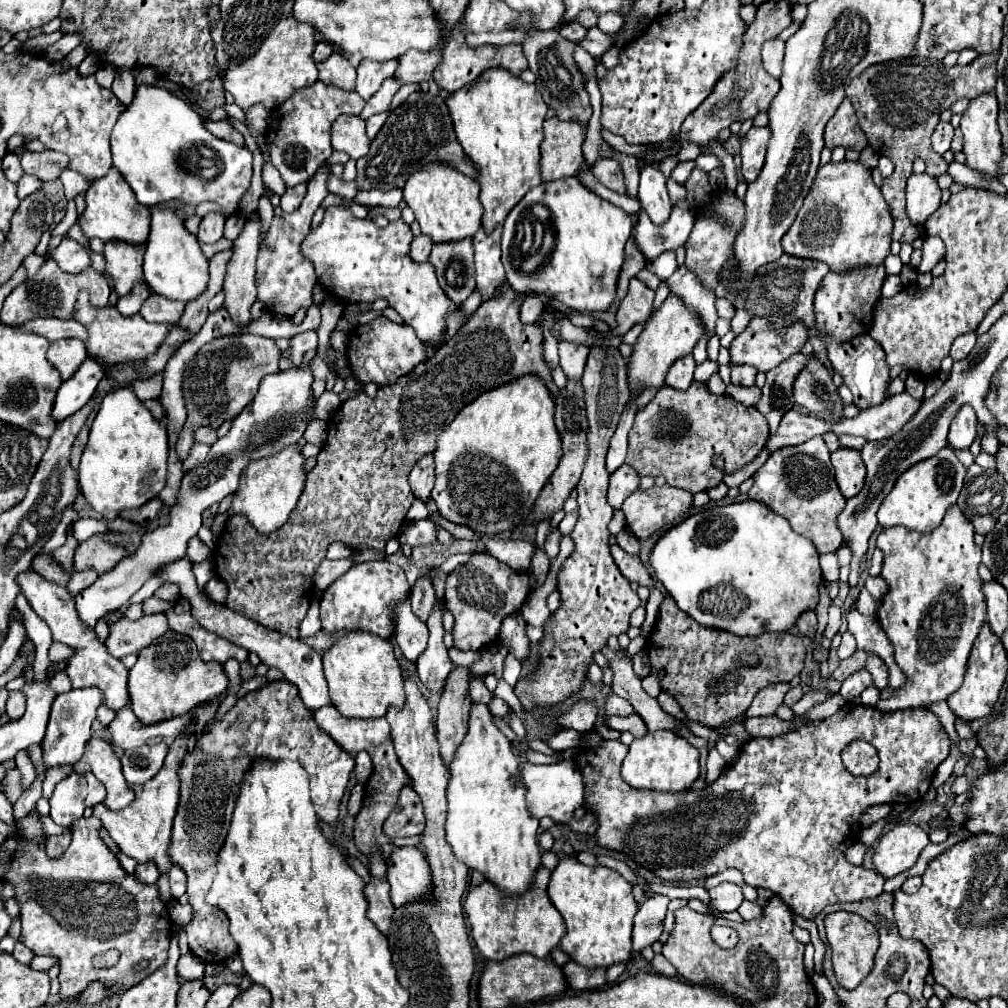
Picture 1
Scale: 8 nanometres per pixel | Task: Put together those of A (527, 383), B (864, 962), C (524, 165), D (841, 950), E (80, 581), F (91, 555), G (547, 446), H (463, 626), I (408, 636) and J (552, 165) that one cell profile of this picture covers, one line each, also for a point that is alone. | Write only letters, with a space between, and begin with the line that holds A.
A G
B D
C
E
F
H
I
J

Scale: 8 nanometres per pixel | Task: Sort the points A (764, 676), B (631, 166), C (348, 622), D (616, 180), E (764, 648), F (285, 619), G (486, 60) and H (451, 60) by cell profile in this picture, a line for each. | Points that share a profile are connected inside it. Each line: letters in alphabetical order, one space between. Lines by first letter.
A E
B
C
D
F
G H

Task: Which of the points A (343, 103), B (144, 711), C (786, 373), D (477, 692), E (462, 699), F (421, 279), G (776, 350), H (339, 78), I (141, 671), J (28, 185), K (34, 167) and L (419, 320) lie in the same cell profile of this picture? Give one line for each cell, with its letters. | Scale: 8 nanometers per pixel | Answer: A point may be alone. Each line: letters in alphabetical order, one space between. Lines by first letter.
A
B I
C
D
E
F L
G
H
J
K

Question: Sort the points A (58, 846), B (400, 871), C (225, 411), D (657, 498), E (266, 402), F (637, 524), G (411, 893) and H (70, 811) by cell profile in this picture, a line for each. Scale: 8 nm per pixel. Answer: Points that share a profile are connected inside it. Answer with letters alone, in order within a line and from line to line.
A
B G
C
D F
E
H

